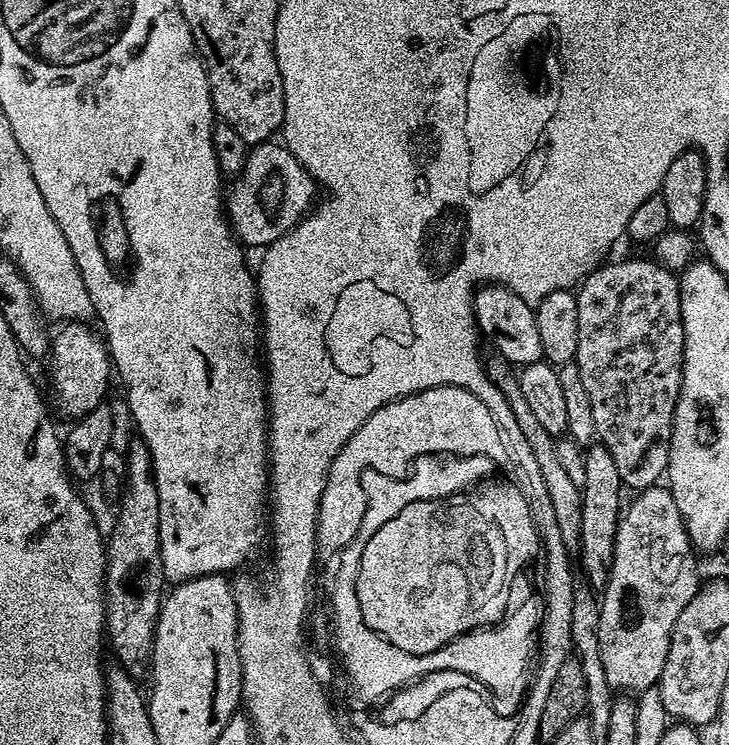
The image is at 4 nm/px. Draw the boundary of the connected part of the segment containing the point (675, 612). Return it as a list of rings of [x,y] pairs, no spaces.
[[[660,484],[641,489],[638,498],[621,515],[616,528],[615,550],[607,586],[600,596],[598,644],[607,682],[614,690],[644,690],[655,687],[669,653],[674,623],[700,588],[697,555],[674,503],[671,489]]]

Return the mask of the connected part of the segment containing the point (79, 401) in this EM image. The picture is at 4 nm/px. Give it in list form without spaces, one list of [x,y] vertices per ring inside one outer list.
[[[68,322],[60,333],[50,340],[50,355],[47,357],[48,380],[52,383],[52,392],[56,395],[56,404],[64,416],[79,418],[90,414],[99,404],[105,403],[108,392],[108,379],[113,379],[114,365],[108,355],[108,349],[97,329],[84,328],[83,323]]]

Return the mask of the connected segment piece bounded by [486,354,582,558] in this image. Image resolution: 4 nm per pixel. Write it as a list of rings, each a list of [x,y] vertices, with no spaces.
[[[493,355],[493,360],[487,361],[488,377],[502,390],[502,394],[510,402],[510,410],[514,410],[514,418],[518,418],[518,426],[530,442],[530,450],[534,450],[534,459],[538,461],[538,470],[542,470],[542,482],[546,482],[546,494],[550,494],[550,504],[554,506],[554,518],[558,521],[558,530],[562,533],[562,542],[566,542],[568,555],[576,558],[580,555],[580,539],[582,538],[582,494],[574,486],[572,479],[566,474],[558,458],[557,441],[546,432],[545,427],[538,422],[537,416],[530,410],[525,394],[522,394],[520,377],[517,369],[509,364],[503,356]]]

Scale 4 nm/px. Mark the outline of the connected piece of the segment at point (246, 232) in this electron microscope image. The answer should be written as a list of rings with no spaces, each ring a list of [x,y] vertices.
[[[280,142],[255,145],[249,151],[244,169],[229,184],[232,185],[229,188],[227,185],[226,188],[228,223],[241,245],[257,250],[278,242],[278,238],[286,235],[295,224],[299,224],[313,211],[316,192],[318,193],[318,185],[307,168]]]

